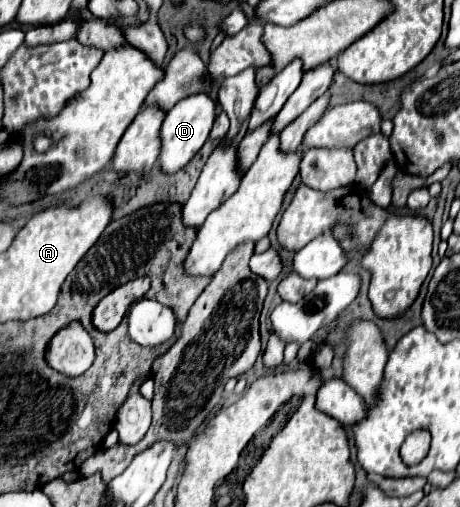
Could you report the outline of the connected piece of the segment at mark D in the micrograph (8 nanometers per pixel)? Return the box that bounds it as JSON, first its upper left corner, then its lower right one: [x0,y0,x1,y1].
[157,94,217,174]

